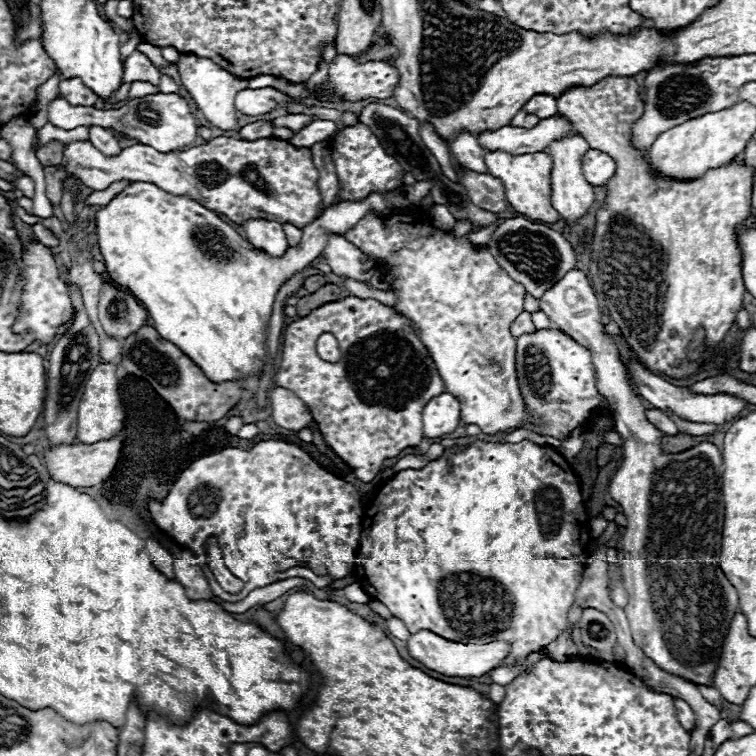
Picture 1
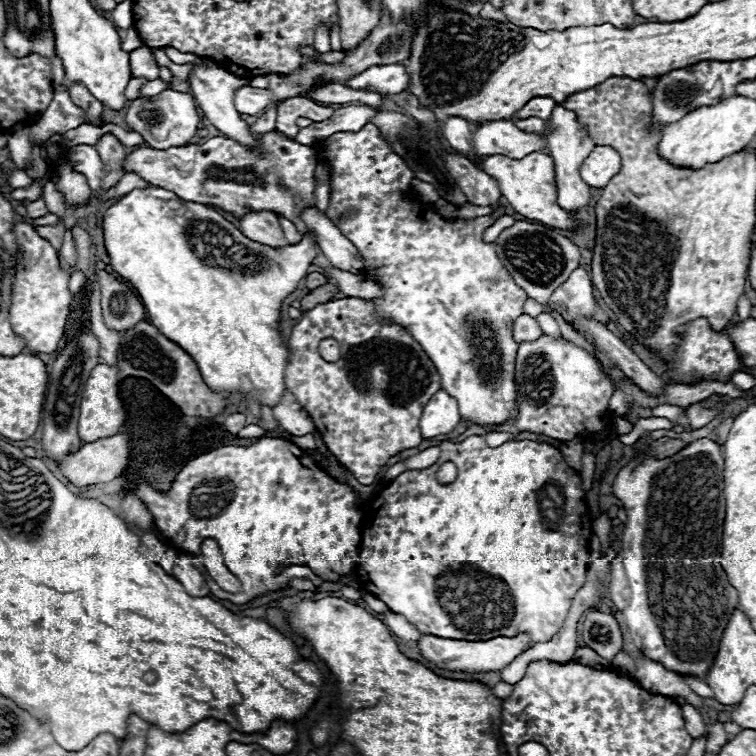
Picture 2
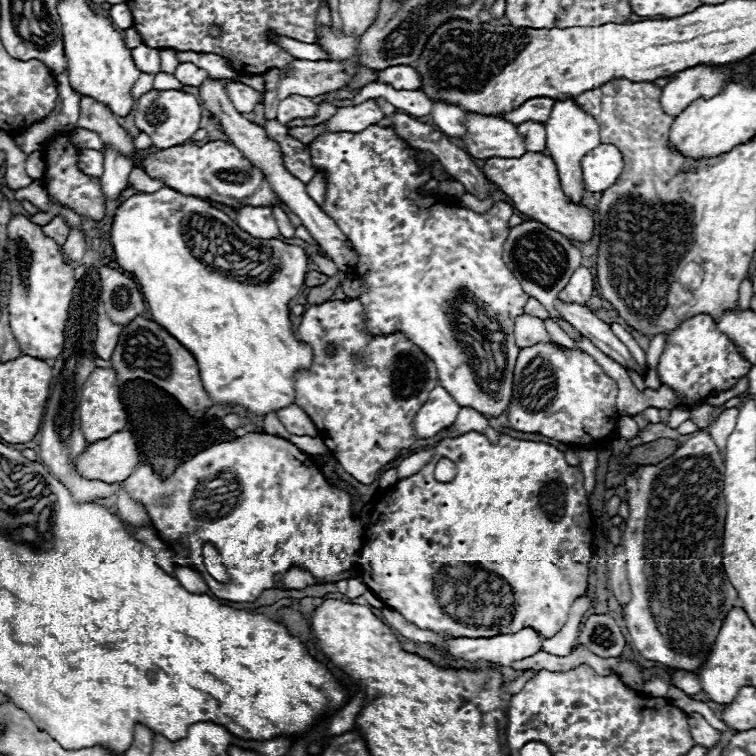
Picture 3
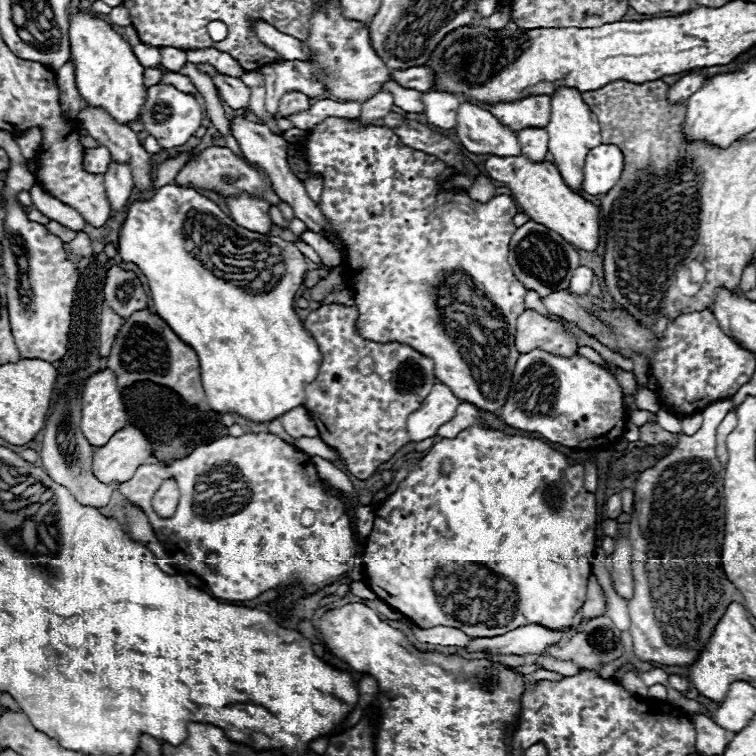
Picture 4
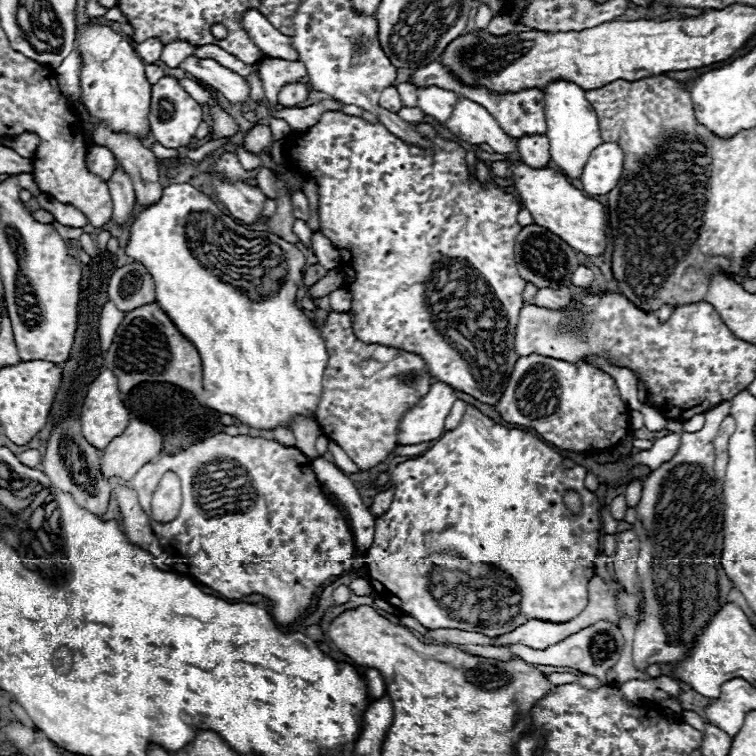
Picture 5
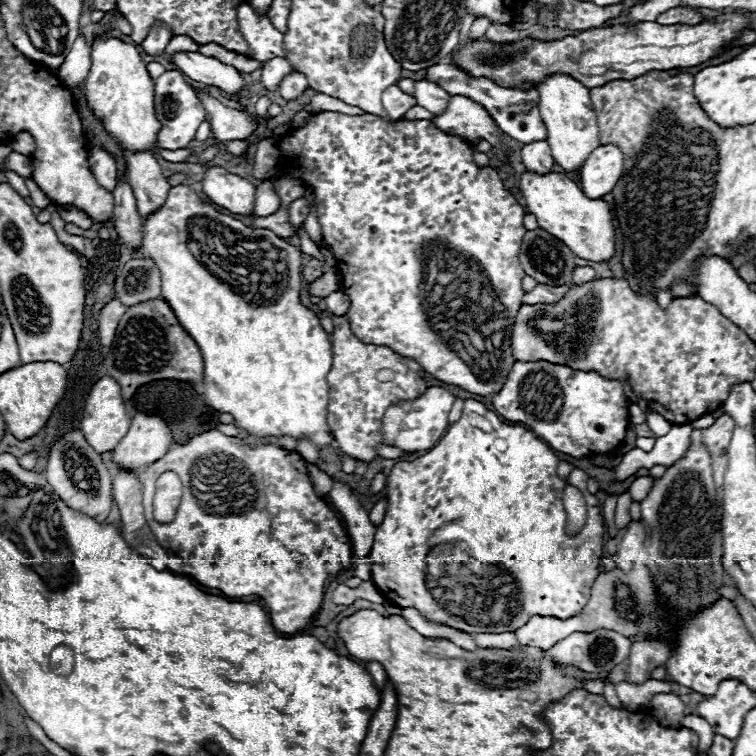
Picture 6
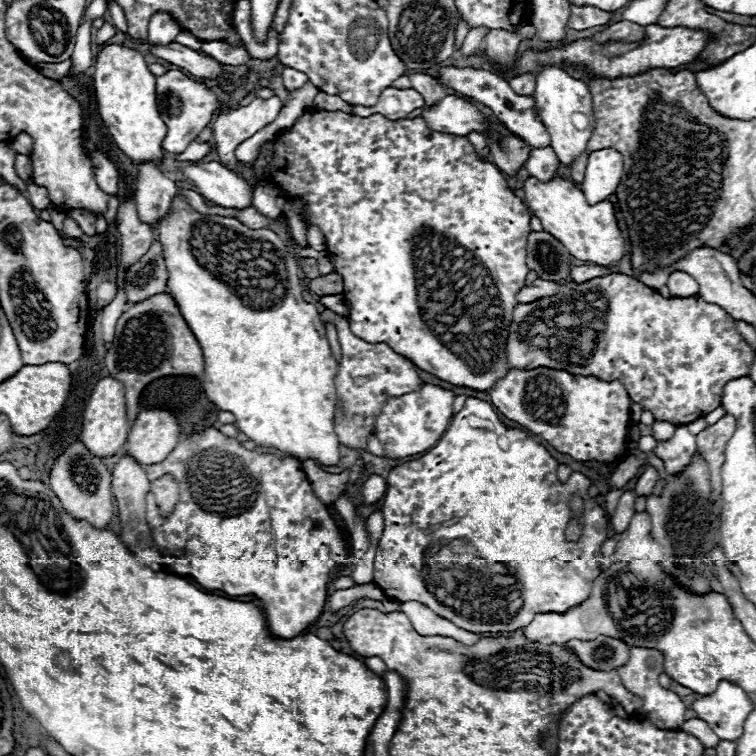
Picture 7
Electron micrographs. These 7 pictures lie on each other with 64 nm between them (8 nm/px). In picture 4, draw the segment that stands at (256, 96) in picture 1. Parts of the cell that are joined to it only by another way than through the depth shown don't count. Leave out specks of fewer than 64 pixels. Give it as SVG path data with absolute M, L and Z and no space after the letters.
M198 64L200 70L204 70L214 86L218 88L220 96L224 98L224 102L234 108L234 110L246 110L250 106L250 88L240 80L240 78L230 78L230 76L222 76L222 74L216 74L212 66L208 64Z

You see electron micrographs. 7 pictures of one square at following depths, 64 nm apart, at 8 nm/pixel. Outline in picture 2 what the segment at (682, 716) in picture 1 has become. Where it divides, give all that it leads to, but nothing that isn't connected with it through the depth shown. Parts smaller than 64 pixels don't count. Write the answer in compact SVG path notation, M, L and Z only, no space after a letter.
M680 704L680 710L682 710L682 716L684 716L684 726L686 726L686 730L692 738L698 738L700 734L706 732L704 720L702 720L702 716L696 708L692 708L690 704Z

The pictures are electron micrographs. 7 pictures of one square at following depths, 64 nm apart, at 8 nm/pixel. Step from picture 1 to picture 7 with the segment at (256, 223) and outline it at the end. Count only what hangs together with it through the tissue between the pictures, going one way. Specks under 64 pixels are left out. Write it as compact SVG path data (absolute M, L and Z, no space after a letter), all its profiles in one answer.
M220 162L192 164L184 170L184 174L198 186L206 200L222 208L244 210L252 206L250 186Z

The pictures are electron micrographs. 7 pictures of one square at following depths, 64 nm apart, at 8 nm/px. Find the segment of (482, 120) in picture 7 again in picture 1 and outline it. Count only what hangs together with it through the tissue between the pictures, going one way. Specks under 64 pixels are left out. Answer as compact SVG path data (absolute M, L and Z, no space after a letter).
M552 116L540 120L532 130L502 126L494 132L484 132L478 136L478 142L486 150L506 150L510 154L526 154L526 152L542 152L548 148L552 140L562 140L564 136L574 136L576 128L570 120Z

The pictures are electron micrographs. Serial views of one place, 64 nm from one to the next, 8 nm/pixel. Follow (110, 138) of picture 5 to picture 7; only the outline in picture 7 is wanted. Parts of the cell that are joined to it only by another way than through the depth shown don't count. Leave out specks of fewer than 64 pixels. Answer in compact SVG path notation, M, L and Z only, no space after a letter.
M154 162L138 164L134 200L138 216L146 224L158 222L172 204L176 192L182 192L174 182L170 182Z

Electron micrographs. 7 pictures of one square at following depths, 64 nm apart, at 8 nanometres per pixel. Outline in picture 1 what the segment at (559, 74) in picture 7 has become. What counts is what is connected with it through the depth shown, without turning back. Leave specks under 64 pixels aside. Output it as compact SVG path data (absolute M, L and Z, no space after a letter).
M576 134L572 138L556 140L548 148L550 148L550 156L552 156L552 172L550 172L552 198L550 198L550 202L556 208L556 212L560 214L560 218L568 226L572 226L578 218L582 218L588 212L588 208L594 202L594 186L588 184L582 174L582 156L590 146L586 144L586 140L580 134Z

